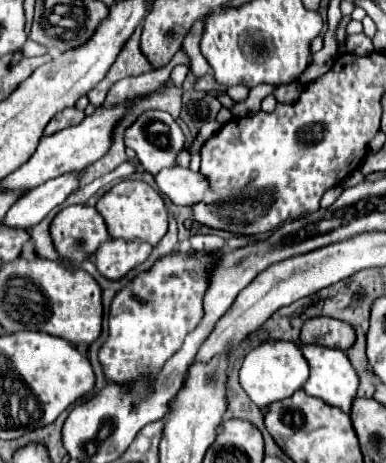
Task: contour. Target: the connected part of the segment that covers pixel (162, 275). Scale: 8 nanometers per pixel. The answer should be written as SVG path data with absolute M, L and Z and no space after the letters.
M173 252L161 258L149 272L139 274L115 296L109 314L109 340L99 350L99 360L103 364L107 380L131 384L139 376L155 376L161 370L163 362L177 352L187 332L191 332L203 316L203 294L207 288L207 270L211 262L213 256L205 256L199 252L193 252L189 256Z

